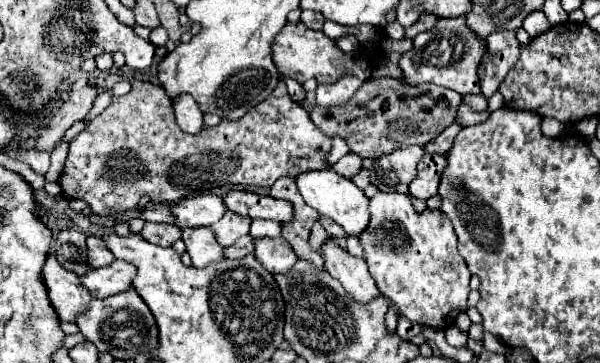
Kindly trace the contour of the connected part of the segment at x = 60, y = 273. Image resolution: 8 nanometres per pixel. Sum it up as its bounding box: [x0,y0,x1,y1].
[44,252,94,322]

